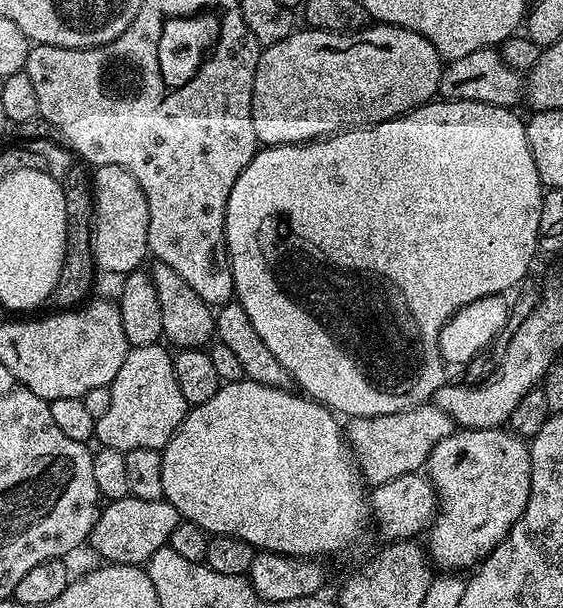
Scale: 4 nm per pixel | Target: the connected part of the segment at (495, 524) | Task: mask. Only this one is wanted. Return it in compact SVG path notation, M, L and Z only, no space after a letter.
M457 429L452 435L445 437L445 441L437 445L437 449L433 449L427 459L425 474L434 485L437 496L437 514L429 528L430 562L436 568L443 567L439 569L444 572L459 573L462 572L462 567L471 569L482 563L488 553L506 539L511 526L521 517L529 501L531 488L531 449L509 429Z

